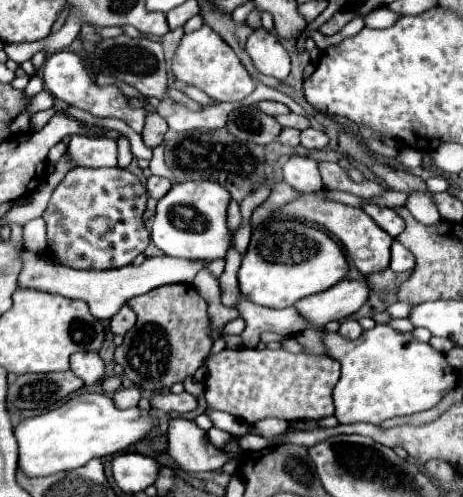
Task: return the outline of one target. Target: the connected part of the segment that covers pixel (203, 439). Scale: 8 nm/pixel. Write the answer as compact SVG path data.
M172 419L168 429L168 455L188 473L220 469L230 455L218 451L206 433L188 419Z

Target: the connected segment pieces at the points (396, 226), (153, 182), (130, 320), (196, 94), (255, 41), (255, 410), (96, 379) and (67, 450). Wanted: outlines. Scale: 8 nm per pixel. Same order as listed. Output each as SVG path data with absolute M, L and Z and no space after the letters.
M364 205L362 207L388 235L398 237L404 231L404 219L390 207L378 207L378 205Z
M152 175L152 177L148 177L148 181L146 181L146 191L148 191L148 195L154 197L154 199L160 199L164 193L170 191L170 187L172 187L172 183L170 183L168 179L164 179L164 177Z
M124 305L114 317L112 317L112 321L110 321L110 331L114 333L114 335L126 335L132 327L134 327L134 323L136 323L136 313L128 307L128 305Z
M188 86L187 88L184 88L182 92L202 106L209 106L214 103L214 101L203 91L194 86Z
M258 29L248 37L246 51L258 73L284 81L290 73L290 55L278 37L266 29Z
M224 349L208 361L204 397L212 409L226 411L246 423L266 417L322 419L334 415L332 389L338 379L340 363L328 355L296 355L286 349Z
M88 351L88 353L74 353L70 357L70 369L76 377L84 381L84 385L96 385L104 379L104 363L98 353Z
M82 393L70 397L62 407L38 417L24 419L16 429L20 445L20 471L28 477L46 477L86 465L94 457L108 457L126 451L130 445L150 437L158 419L140 407L118 409L104 393Z

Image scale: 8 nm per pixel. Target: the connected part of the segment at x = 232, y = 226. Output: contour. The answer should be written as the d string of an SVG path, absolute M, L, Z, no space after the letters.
M230 201L230 205L228 205L228 231L230 231L230 235L232 235L232 237L234 237L236 229L240 227L240 223L242 223L240 205L238 205L236 201Z

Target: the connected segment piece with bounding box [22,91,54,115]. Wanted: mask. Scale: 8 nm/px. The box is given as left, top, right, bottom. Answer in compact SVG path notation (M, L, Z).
M42 91L34 99L30 99L30 103L24 107L22 113L32 115L32 113L38 113L38 111L44 111L44 109L52 109L52 105L54 105L54 97L48 91Z

